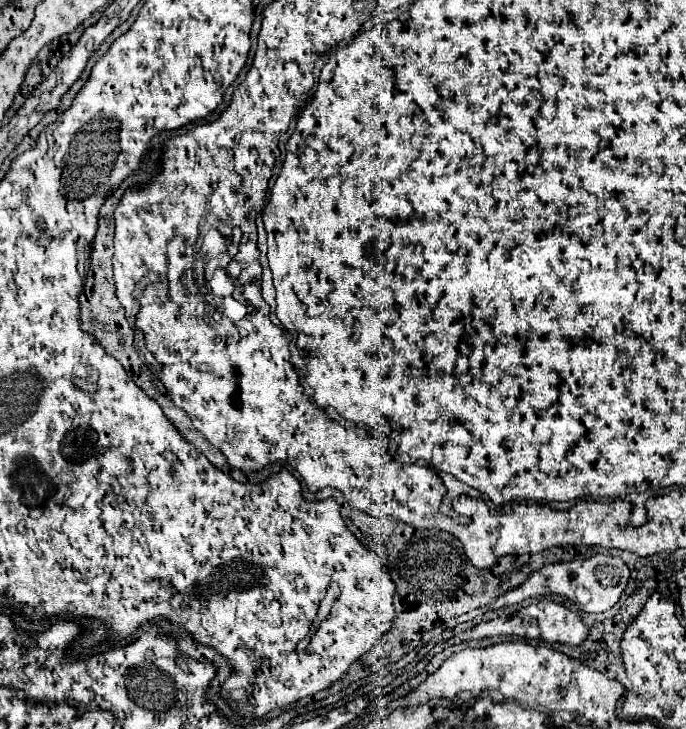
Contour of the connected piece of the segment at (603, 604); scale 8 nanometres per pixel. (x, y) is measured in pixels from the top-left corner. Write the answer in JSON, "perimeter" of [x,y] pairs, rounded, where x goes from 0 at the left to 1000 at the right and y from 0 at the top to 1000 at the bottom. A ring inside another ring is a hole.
{"perimeter":[[[866,761],[860,767],[843,767],[831,772],[802,772],[776,786],[758,805],[735,813],[717,835],[735,833],[735,830],[749,830],[758,827],[770,819],[787,819],[787,816],[816,816],[851,838],[851,841],[880,841],[889,833],[898,830],[898,824],[907,819],[913,800],[918,794],[918,781],[904,764],[886,764],[886,761]]]}

